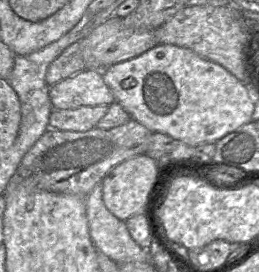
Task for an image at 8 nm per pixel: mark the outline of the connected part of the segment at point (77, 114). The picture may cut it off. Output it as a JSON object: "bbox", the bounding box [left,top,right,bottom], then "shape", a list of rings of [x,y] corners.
{"bbox":[49,105,109,131],"shape":[[[109,105],[84,106],[77,109],[54,110],[49,128],[60,131],[88,131],[106,115]]]}

